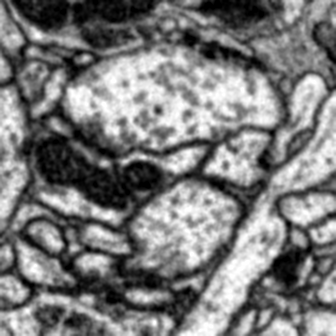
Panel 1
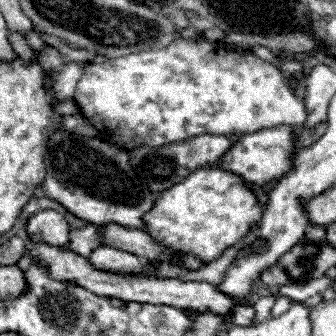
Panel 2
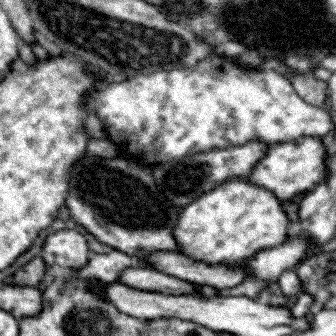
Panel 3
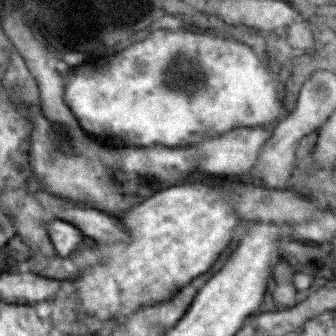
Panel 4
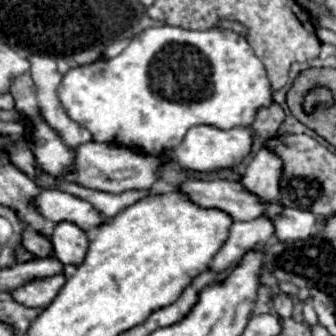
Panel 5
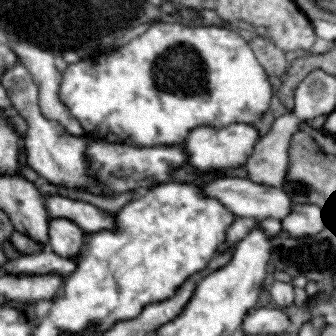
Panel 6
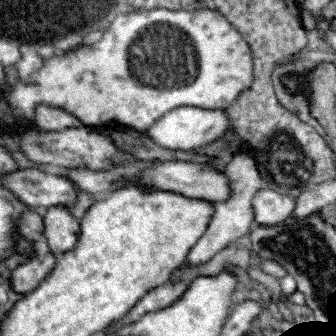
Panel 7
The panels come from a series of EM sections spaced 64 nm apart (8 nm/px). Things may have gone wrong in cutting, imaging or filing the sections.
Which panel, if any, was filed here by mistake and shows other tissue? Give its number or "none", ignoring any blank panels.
none

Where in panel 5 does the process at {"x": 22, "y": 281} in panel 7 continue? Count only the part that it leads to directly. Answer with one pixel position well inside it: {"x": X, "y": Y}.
{"x": 40, "y": 293}

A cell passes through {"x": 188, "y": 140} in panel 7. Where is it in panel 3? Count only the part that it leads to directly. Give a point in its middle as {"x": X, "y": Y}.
{"x": 292, "y": 168}

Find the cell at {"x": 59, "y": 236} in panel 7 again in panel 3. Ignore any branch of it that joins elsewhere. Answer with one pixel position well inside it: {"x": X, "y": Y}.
{"x": 70, "y": 250}

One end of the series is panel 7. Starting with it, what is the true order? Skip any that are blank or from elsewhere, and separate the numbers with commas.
7, 5, 6, 4, 1, 2, 3

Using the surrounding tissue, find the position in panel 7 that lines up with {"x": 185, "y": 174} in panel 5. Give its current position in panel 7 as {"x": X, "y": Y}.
{"x": 171, "y": 157}

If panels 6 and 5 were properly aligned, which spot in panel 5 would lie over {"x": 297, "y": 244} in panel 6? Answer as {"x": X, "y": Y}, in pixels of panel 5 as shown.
{"x": 299, "y": 249}

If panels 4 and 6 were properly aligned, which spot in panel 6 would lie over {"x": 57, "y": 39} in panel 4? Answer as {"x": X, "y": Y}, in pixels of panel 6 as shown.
{"x": 54, "y": 36}

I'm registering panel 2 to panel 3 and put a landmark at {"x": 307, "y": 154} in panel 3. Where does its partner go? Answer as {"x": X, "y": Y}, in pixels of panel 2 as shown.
{"x": 288, "y": 143}

